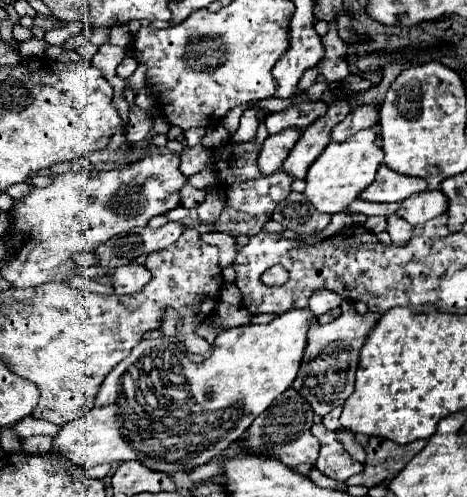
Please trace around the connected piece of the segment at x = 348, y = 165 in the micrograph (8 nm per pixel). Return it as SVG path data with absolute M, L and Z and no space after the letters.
M361 130L357 132L353 138L337 144L331 142L323 154L311 164L309 172L307 172L307 188L305 188L305 196L307 200L323 214L337 214L343 212L361 190L365 190L373 180L375 180L375 172L381 164L381 148L377 146L377 136L373 130Z

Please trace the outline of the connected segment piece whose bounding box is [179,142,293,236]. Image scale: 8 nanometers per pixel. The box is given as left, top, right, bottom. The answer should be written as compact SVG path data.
M227 142L227 146L219 146L213 154L213 150L205 148L205 146L195 146L195 148L185 148L181 152L181 164L179 170L185 176L191 176L199 170L203 170L203 166L213 166L219 174L219 182L225 186L227 190L227 206L225 212L221 214L221 218L217 220L213 230L219 232L229 232L233 236L239 234L247 234L247 236L255 236L261 232L261 226L271 218L275 206L287 198L287 194L291 192L291 182L293 178L289 174L285 174L281 168L275 174L263 176L257 168L257 154L259 148L255 146L255 142L245 142L245 144L233 144Z

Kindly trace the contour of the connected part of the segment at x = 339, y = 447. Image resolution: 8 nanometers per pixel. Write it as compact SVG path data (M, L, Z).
M313 424L311 428L313 436L321 442L321 454L317 458L317 470L321 470L325 476L335 480L347 480L349 476L363 470L363 464L349 458L343 444L337 440L337 432L327 430L323 424Z

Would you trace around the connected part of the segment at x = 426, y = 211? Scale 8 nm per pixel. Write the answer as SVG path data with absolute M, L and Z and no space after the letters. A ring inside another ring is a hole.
M425 190L421 194L413 194L405 198L397 214L405 218L409 224L417 226L447 212L447 208L449 208L449 198L441 190Z

